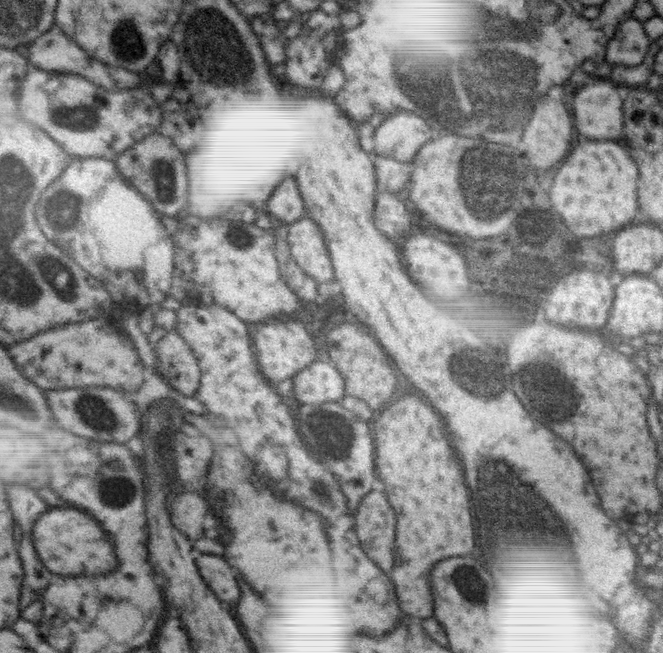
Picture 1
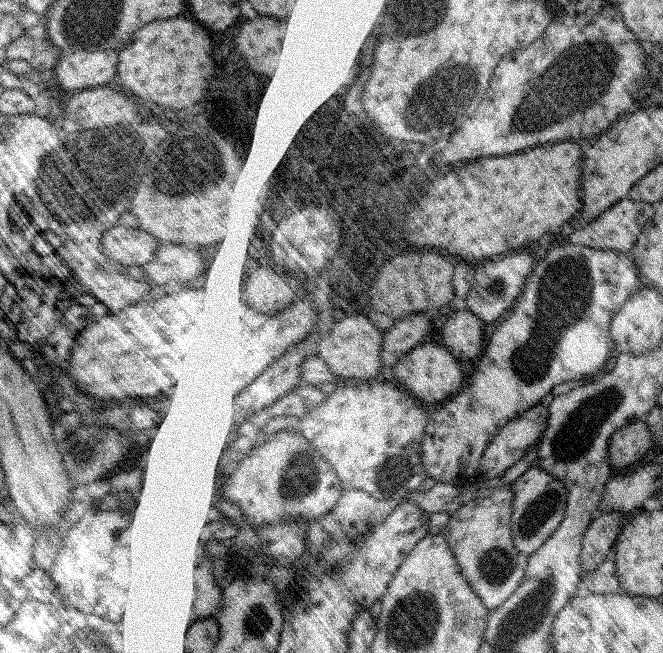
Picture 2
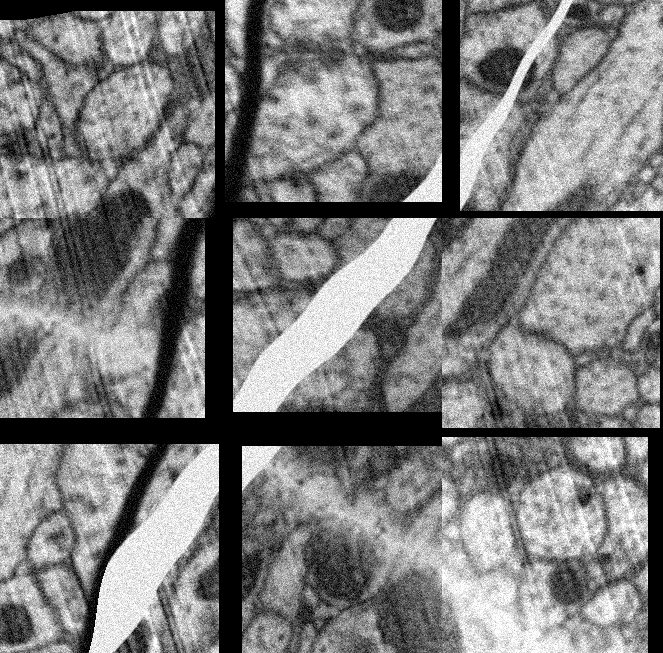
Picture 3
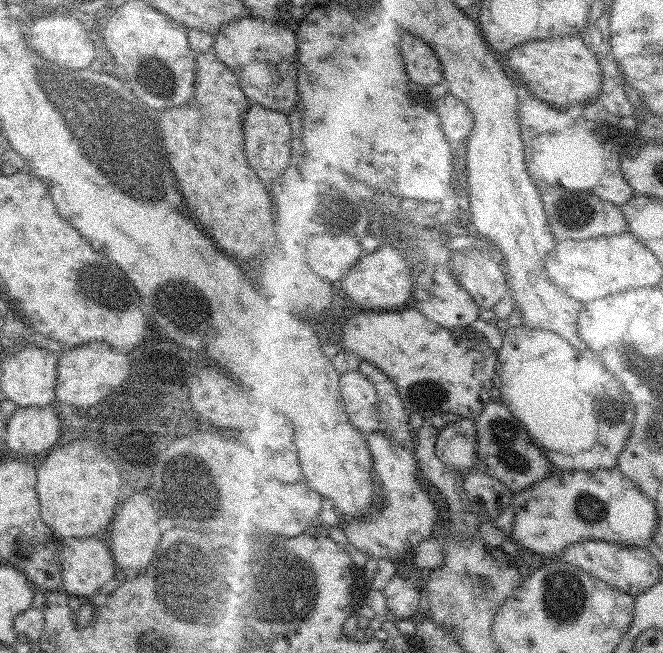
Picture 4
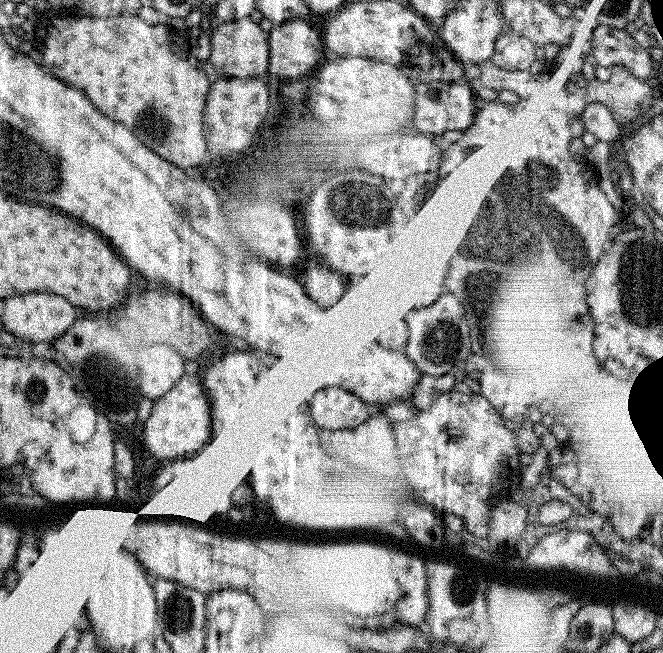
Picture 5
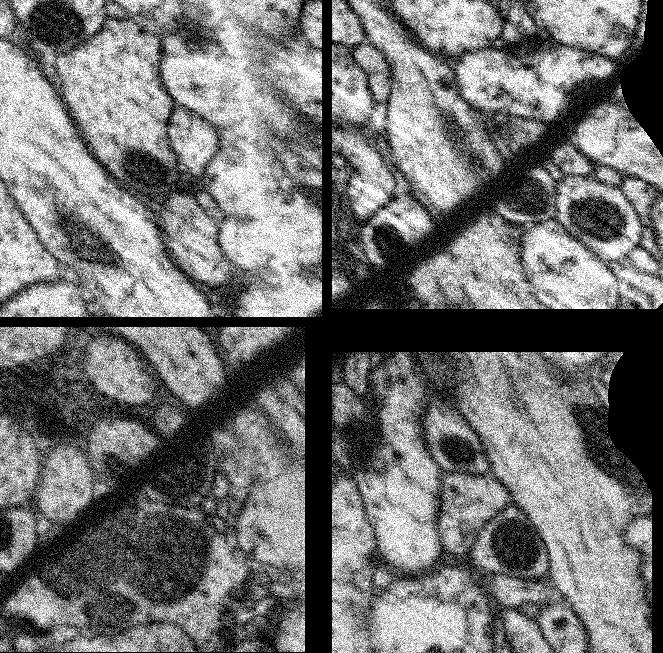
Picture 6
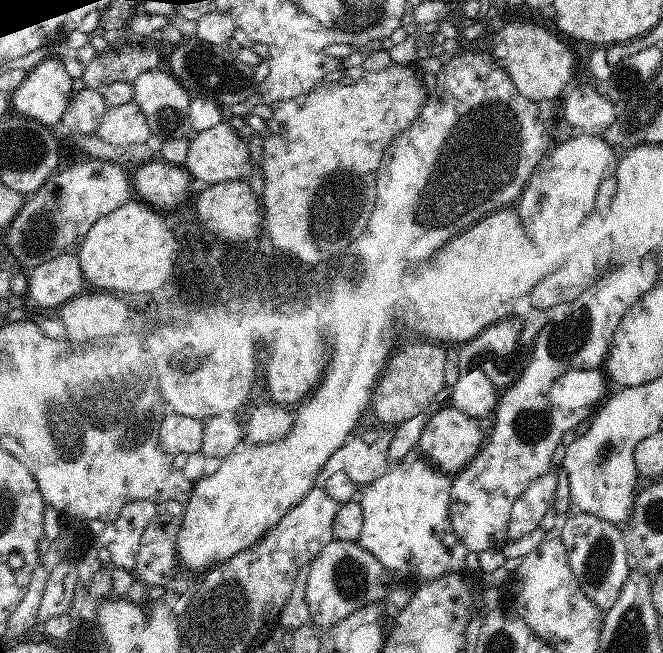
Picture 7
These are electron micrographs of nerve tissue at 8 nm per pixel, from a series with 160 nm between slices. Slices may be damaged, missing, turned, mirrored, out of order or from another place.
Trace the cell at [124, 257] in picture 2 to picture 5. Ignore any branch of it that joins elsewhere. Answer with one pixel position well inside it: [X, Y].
[437, 337]

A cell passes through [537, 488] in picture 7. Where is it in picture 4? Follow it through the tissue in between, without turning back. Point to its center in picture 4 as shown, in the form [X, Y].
[481, 274]

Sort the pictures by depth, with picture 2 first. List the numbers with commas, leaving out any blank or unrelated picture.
2, 7, 1, 4, 5, 6, 3

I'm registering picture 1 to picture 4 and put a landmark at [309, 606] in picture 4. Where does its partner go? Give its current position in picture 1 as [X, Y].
[383, 43]

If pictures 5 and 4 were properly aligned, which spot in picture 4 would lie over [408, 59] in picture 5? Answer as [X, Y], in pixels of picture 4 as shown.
[35, 525]

